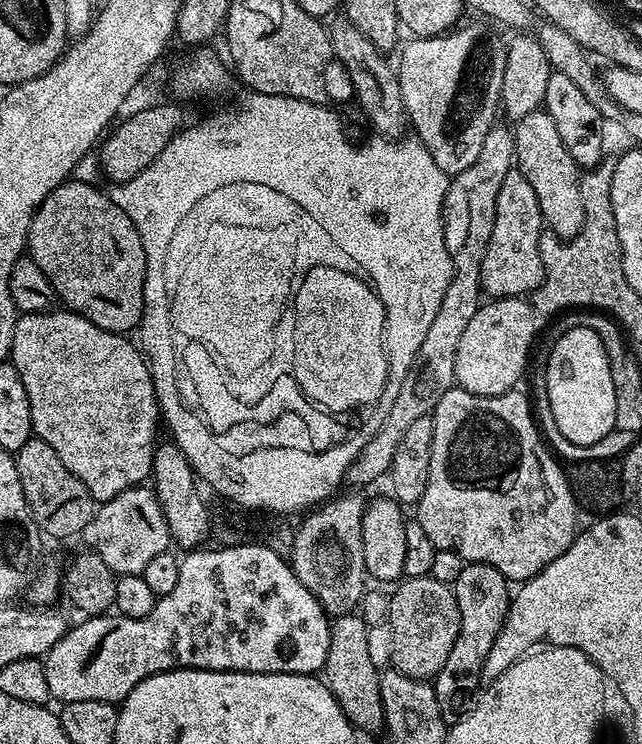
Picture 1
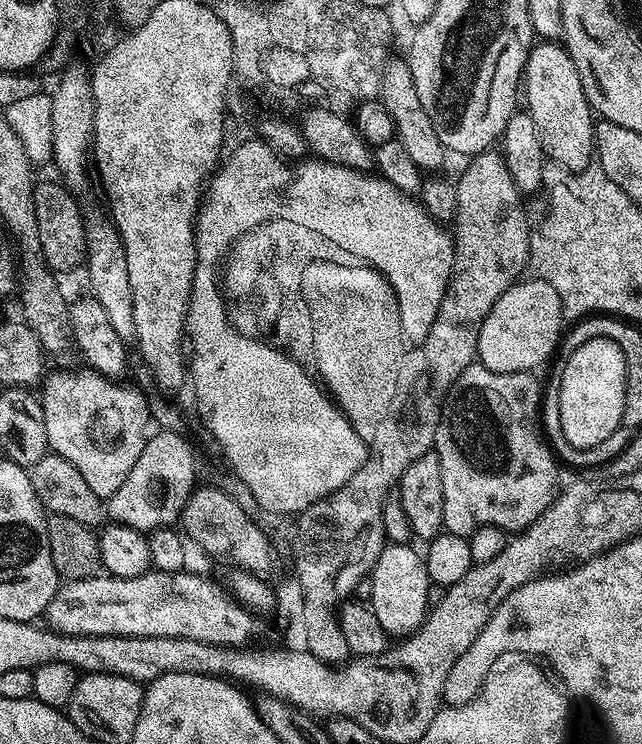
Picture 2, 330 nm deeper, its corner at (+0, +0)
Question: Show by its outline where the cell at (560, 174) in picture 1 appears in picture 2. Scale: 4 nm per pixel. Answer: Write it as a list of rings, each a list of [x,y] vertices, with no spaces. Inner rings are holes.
[[[556,42],[538,44],[529,51],[528,61],[524,63],[522,96],[528,99],[526,110],[534,118],[534,126],[538,126],[545,157],[569,172],[581,172],[594,160],[593,110],[567,48]]]

